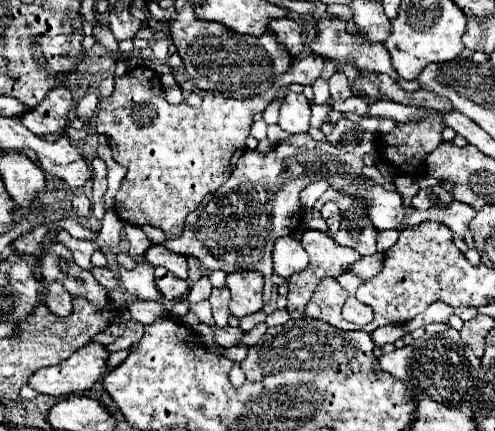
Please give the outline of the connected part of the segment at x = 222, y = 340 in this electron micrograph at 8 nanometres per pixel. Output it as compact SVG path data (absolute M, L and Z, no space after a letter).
M215 326L213 332L215 332L215 342L217 342L219 346L223 346L223 348L229 348L229 346L239 344L239 340L241 340L243 334L245 334L241 328L231 328L231 326L225 326L225 328Z

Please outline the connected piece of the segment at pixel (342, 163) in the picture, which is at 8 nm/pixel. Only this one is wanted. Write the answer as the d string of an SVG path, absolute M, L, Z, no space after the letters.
M295 134L279 142L267 156L259 156L255 150L245 150L229 180L215 192L207 194L207 198L203 198L203 202L187 216L183 234L179 238L165 240L163 246L173 252L197 256L209 270L223 270L227 274L237 270L261 272L265 276L263 302L269 304L273 298L273 240L283 234L287 236L297 228L301 218L299 192L307 184L323 178L331 188L359 200L373 226L379 230L393 228L403 232L417 228L421 222L435 220L463 238L469 232L469 222L475 218L475 210L463 202L451 202L449 206L435 206L427 210L405 206L399 192L385 190L373 178L363 174L363 156L359 152L343 152L329 142L315 142L309 134Z

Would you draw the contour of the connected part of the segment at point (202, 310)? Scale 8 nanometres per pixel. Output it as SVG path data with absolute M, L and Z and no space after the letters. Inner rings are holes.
M182 299L181 302L188 304L189 311L193 312L201 323L205 323L209 326L216 325L212 317L211 306L208 300L196 304L189 302L188 299Z

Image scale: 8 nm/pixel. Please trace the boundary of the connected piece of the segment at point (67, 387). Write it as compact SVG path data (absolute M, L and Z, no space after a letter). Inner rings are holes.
M89 342L75 354L71 354L63 364L47 366L37 370L27 386L33 388L37 394L49 396L69 396L73 392L89 390L95 380L105 374L105 362L109 352L95 342Z

